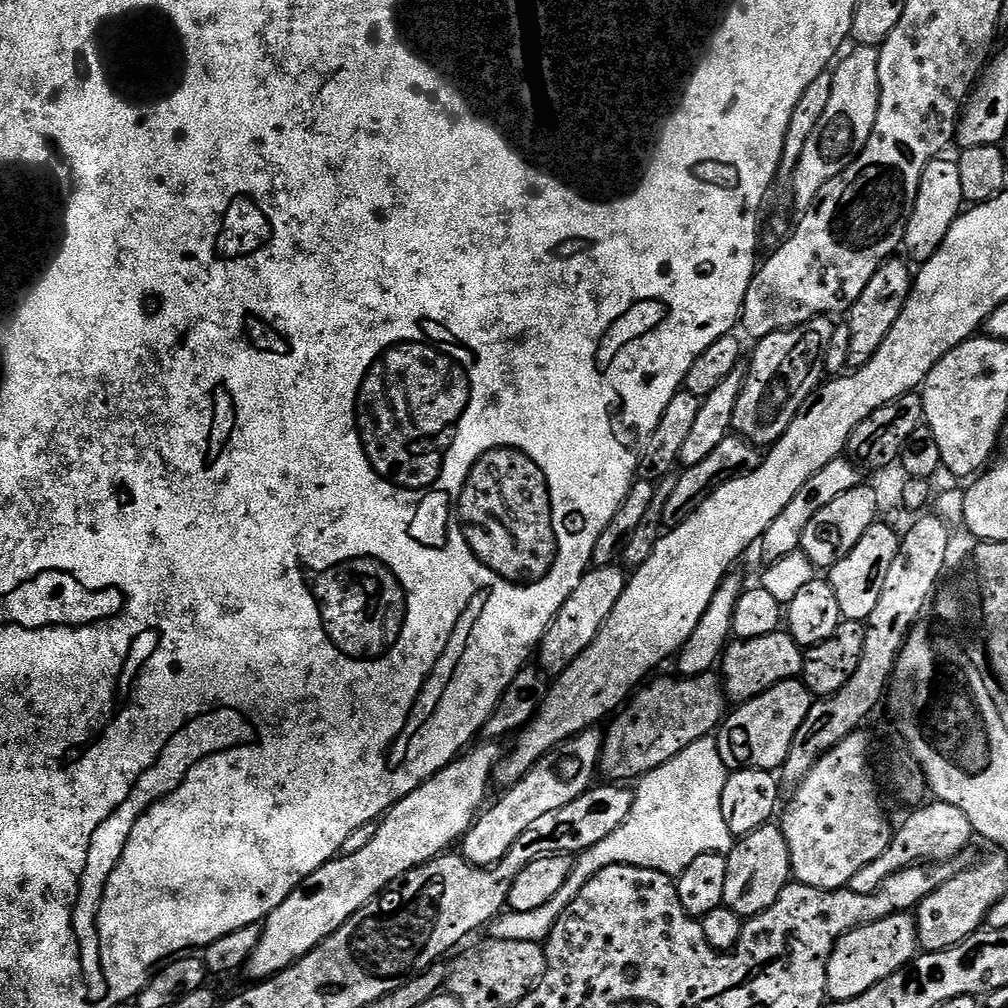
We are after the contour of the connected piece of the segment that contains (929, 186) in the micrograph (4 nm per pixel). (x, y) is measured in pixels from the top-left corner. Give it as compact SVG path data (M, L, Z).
M944 159L931 160L926 166L922 174L922 182L918 182L918 198L914 198L914 210L910 214L910 222L904 231L903 251L908 251L907 255L913 261L916 259L916 262L929 260L938 250L938 246L942 246L942 238L946 238L950 226L954 226L957 216L966 204L956 160Z

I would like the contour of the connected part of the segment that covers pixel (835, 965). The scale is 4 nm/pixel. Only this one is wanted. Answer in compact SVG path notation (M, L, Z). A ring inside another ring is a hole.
M911 915L887 916L873 924L863 924L842 936L833 946L828 959L828 994L827 999L849 1000L866 994L870 986L890 978L899 968L905 968L918 955L918 933L916 921Z

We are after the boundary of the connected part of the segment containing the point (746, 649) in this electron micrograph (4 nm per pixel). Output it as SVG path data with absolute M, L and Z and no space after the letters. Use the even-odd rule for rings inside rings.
M786 630L762 634L762 638L733 639L722 657L722 683L729 701L753 700L778 682L797 679L804 670L804 654L805 649Z

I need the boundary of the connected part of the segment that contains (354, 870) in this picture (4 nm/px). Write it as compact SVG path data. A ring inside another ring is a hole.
M477 743L471 750L457 756L440 772L435 772L425 784L403 796L375 825L373 837L362 850L348 855L341 854L335 860L322 865L314 874L306 877L295 892L289 894L286 902L282 902L282 906L278 906L270 913L260 929L258 946L246 961L246 969L248 968L249 974L253 976L251 978L253 981L266 980L269 976L277 976L282 970L286 970L303 956L310 954L310 950L317 948L325 938L334 935L354 913L362 910L362 906L366 906L379 896L388 885L395 884L410 869L447 853L451 849L448 847L455 840L456 843L463 841L468 829L476 821L478 813L485 807L488 783L490 785L493 783L496 765L502 759L499 743L483 743Z

